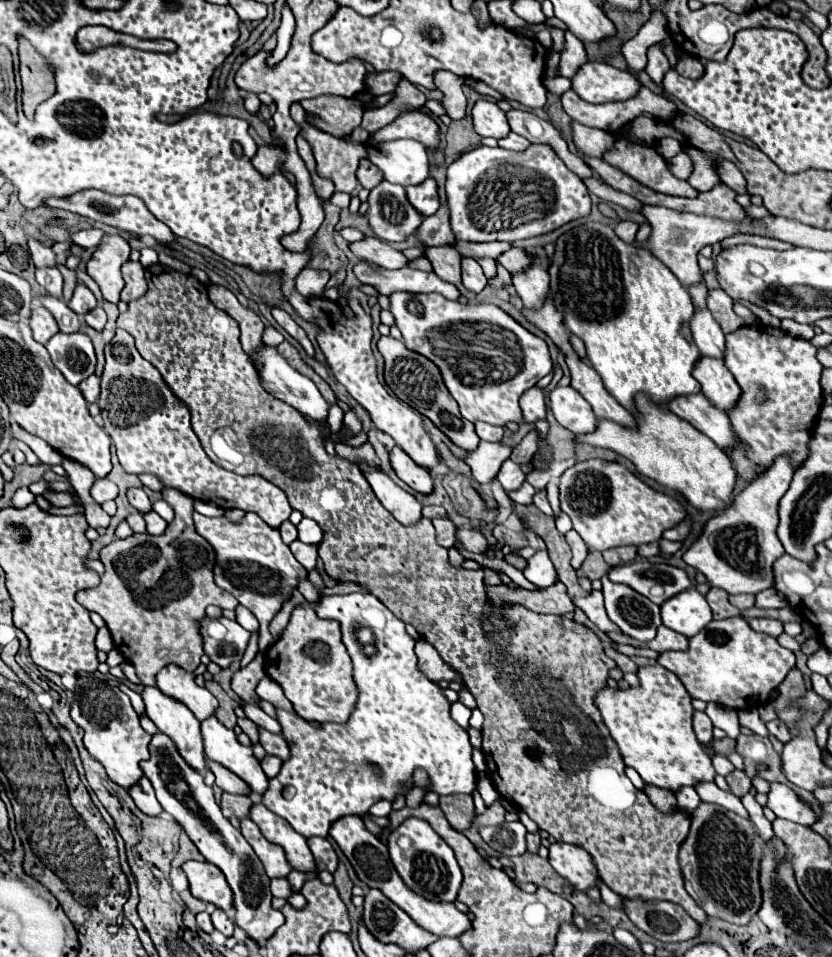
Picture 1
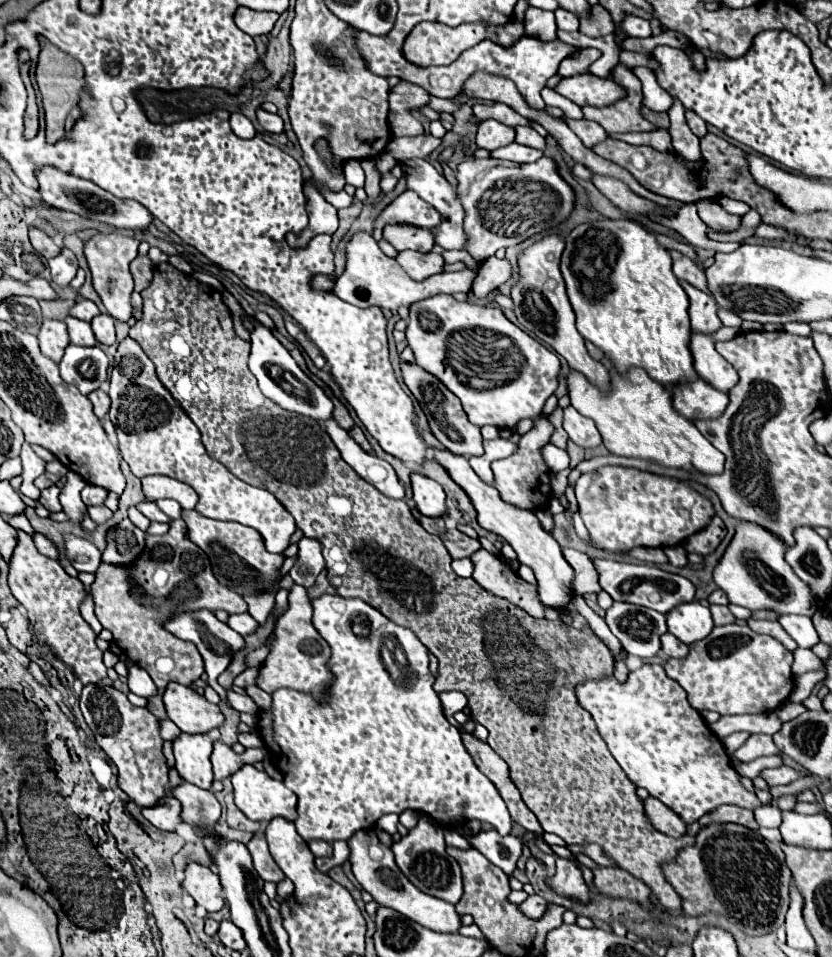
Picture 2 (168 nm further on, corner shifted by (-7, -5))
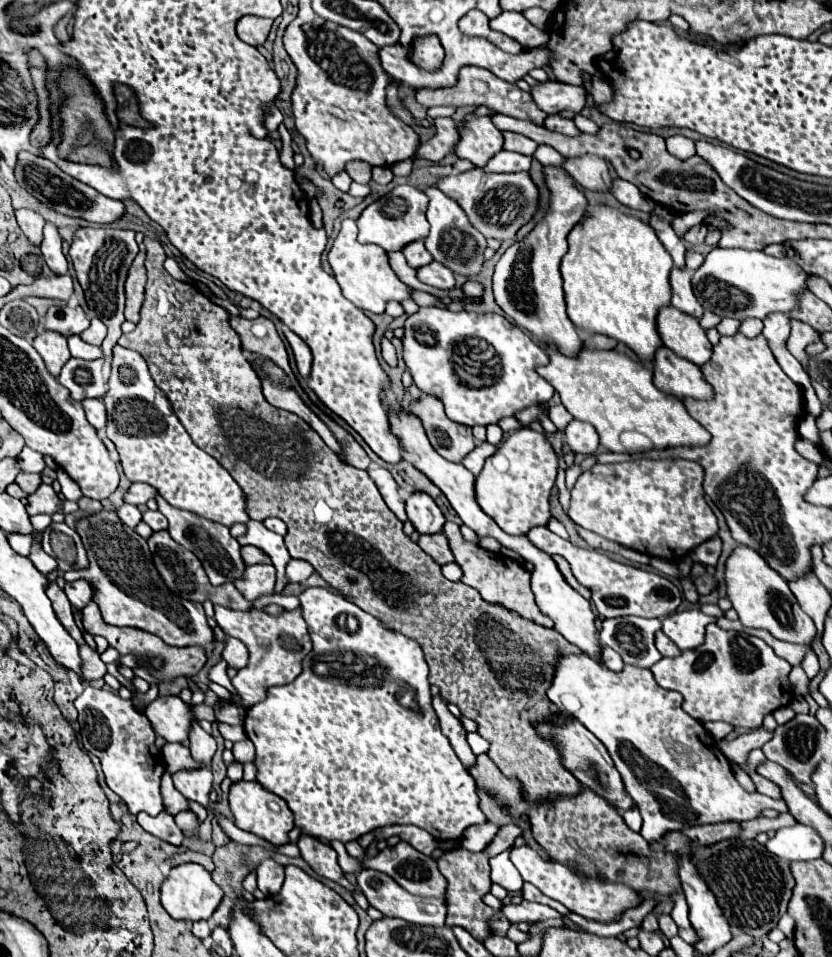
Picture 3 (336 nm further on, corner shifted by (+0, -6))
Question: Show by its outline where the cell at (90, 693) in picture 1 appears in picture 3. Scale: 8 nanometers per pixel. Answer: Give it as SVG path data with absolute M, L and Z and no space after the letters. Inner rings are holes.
M85 686L83 694L75 700L81 724L81 742L85 750L101 760L107 786L127 804L131 814L147 812L157 816L163 810L161 800L161 774L165 772L163 756L155 746L155 730L147 716L139 714L131 700L123 700L111 690L97 690Z

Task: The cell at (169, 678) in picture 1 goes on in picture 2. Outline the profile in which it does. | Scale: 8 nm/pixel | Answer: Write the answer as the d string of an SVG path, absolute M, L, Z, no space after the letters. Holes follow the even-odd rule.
M170 683L166 687L164 705L168 719L188 735L208 733L210 729L216 729L224 723L224 715L220 713L218 705L206 701L206 697L180 683Z

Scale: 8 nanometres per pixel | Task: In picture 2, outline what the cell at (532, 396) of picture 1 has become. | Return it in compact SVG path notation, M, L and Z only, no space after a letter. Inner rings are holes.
M538 417L534 423L536 423L534 429L520 437L518 449L510 457L498 459L498 461L492 463L494 487L500 493L502 501L504 503L510 503L510 505L514 505L518 509L526 509L526 511L534 511L534 509L546 507L548 501L550 501L550 497L552 497L552 491L550 491L550 469L548 469L548 465L546 465L546 461L542 457L542 447L548 445L554 427L544 417ZM542 479L548 479L548 485L546 485L546 501L544 501L544 485L542 485Z

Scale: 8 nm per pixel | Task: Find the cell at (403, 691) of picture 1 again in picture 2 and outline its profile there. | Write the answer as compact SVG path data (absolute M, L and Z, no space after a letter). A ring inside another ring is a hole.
M322 595L312 599L312 611L316 631L332 649L326 667L334 675L334 681L328 685L326 697L314 699L310 693L278 689L272 693L272 707L258 715L258 733L262 729L262 741L270 759L282 771L284 785L298 797L298 819L294 825L300 837L306 841L324 839L328 843L338 839L346 841L360 829L372 829L382 815L400 815L406 809L428 815L444 829L452 827L452 823L478 819L491 823L502 836L509 834L512 819L506 803L494 783L474 765L460 739L458 727L448 723L442 713L438 693L432 689L434 675L430 671L430 653L420 639L410 629L386 619L362 599ZM388 637L400 645L406 663L410 663L410 673L400 681L396 681L382 663L380 649Z

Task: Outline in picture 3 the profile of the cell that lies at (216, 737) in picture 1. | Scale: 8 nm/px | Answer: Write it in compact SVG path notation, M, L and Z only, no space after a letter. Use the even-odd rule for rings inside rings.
M247 780L233 782L229 788L229 806L233 812L235 824L241 830L253 832L277 846L289 842L287 832L293 828L293 814L291 814L289 806L277 794L271 794L267 788L259 786L259 782L247 782Z

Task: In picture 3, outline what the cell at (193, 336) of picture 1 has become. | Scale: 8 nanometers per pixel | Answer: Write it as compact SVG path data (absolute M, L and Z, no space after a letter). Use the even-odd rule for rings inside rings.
M145 238L145 246L147 246L147 260L145 260L145 268L147 268L147 286L145 286L145 302L141 306L141 320L137 324L137 328L129 334L123 334L119 338L117 344L121 344L123 348L131 348L135 352L139 352L147 366L149 366L149 372L151 372L151 378L155 380L155 384L165 392L165 396L169 398L171 406L173 406L173 412L177 414L177 418L181 420L181 424L185 426L185 430L189 432L189 436L193 438L193 442L205 450L209 456L213 456L223 468L229 470L229 474L233 476L233 480L243 488L243 492L247 494L247 500L249 500L249 516L251 520L265 520L267 516L277 516L281 518L285 524L287 524L287 534L285 534L285 546L289 550L289 554L293 558L301 558L301 560L307 560L319 574L321 578L331 584L339 594L343 594L349 602L357 604L361 610L369 612L371 616L379 618L387 628L391 630L399 630L403 634L407 634L409 638L417 640L425 652L425 660L429 664L429 684L437 686L441 692L441 698L449 704L455 704L461 714L465 718L471 718L473 722L477 722L477 732L489 742L489 750L487 750L487 756L497 764L497 768L507 776L507 778L513 778L517 782L521 782L521 794L523 794L523 800L529 802L531 806L539 806L539 802L553 802L555 798L573 798L575 794L579 794L585 786L581 782L577 782L577 778L563 766L561 762L561 754L557 750L557 742L549 740L549 738L541 738L539 732L535 730L535 724L563 724L565 716L559 714L559 712L553 712L553 702L545 696L545 692L549 690L551 686L551 678L555 676L555 666L559 662L561 656L567 656L567 654L583 654L577 646L573 646L571 642L567 642L557 630L553 628L543 628L531 620L525 620L521 618L519 614L515 612L509 612L505 606L495 606L495 604L489 604L489 602L483 602L483 598L479 598L479 592L477 590L471 590L467 584L463 582L451 582L447 580L443 574L441 574L441 566L431 560L431 556L427 552L423 552L419 548L417 542L413 542L405 532L403 532L403 522L387 508L385 500L381 498L377 486L373 484L373 480L367 476L365 470L359 470L359 468L353 468L349 464L345 464L337 454L333 454L325 442L319 438L319 434L315 430L311 430L311 426L301 420L299 416L295 414L287 414L283 410L275 410L275 406L271 406L265 398L263 398L263 392L261 392L261 380L257 376L257 372L253 370L251 362L247 360L245 352L243 352L243 346L241 346L241 338L239 334L231 328L229 324L229 314L225 308L213 304L205 294L199 292L199 288L195 284L189 284L189 282L179 282L175 278L169 276L169 272L163 268L163 258L161 254L163 248L157 240L151 240L151 238Z

